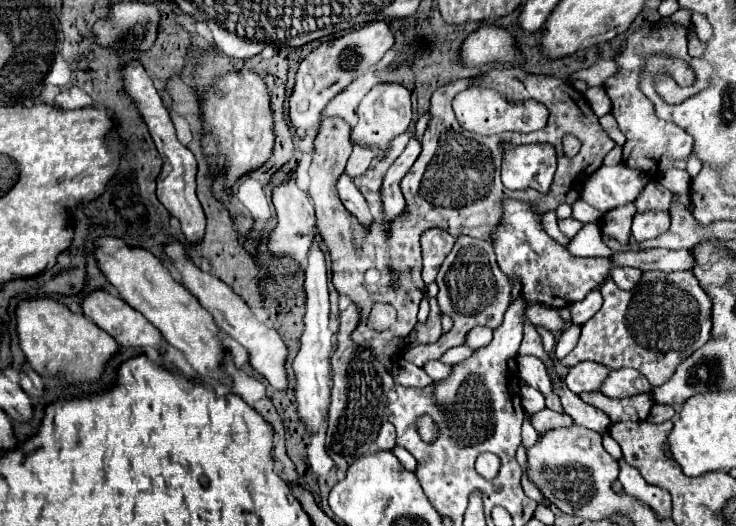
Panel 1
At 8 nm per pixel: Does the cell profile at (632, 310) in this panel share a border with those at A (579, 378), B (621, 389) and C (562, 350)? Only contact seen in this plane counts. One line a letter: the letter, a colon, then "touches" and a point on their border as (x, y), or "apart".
A: touches (592, 362)
B: touches (637, 371)
C: touches (575, 344)

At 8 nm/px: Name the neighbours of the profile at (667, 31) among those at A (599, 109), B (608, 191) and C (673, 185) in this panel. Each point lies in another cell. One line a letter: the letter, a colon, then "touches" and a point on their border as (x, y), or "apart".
A: touches (608, 98)
B: touches (639, 169)
C: touches (664, 171)

